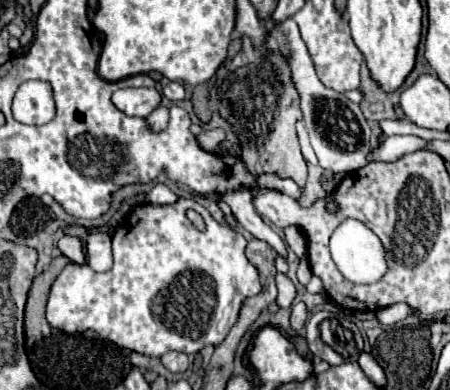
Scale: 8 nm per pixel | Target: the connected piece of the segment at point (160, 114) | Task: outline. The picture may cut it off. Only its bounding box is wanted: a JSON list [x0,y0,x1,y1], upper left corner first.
[148,108,168,132]

